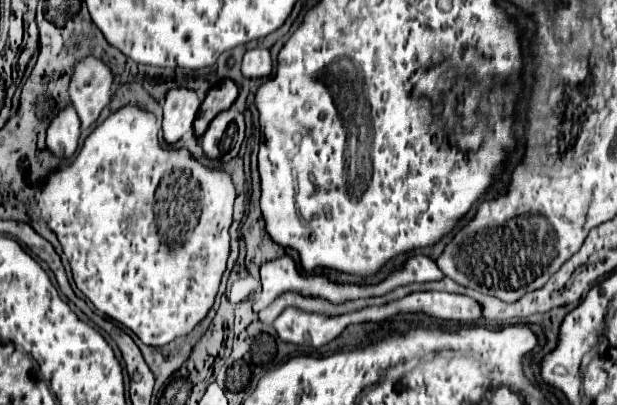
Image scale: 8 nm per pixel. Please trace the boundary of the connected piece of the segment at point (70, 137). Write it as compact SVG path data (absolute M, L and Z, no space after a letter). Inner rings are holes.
M64 105L48 125L46 145L56 157L70 157L80 139L80 119L72 105Z

